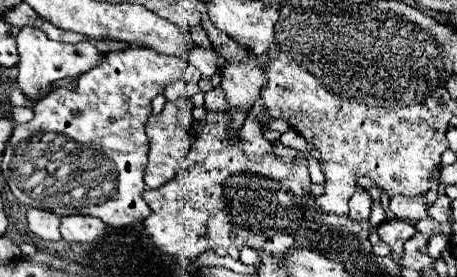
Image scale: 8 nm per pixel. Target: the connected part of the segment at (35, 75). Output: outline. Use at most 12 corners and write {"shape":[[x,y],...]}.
{"shape":[[23,26],[17,86],[29,96],[99,66],[93,44]]}

